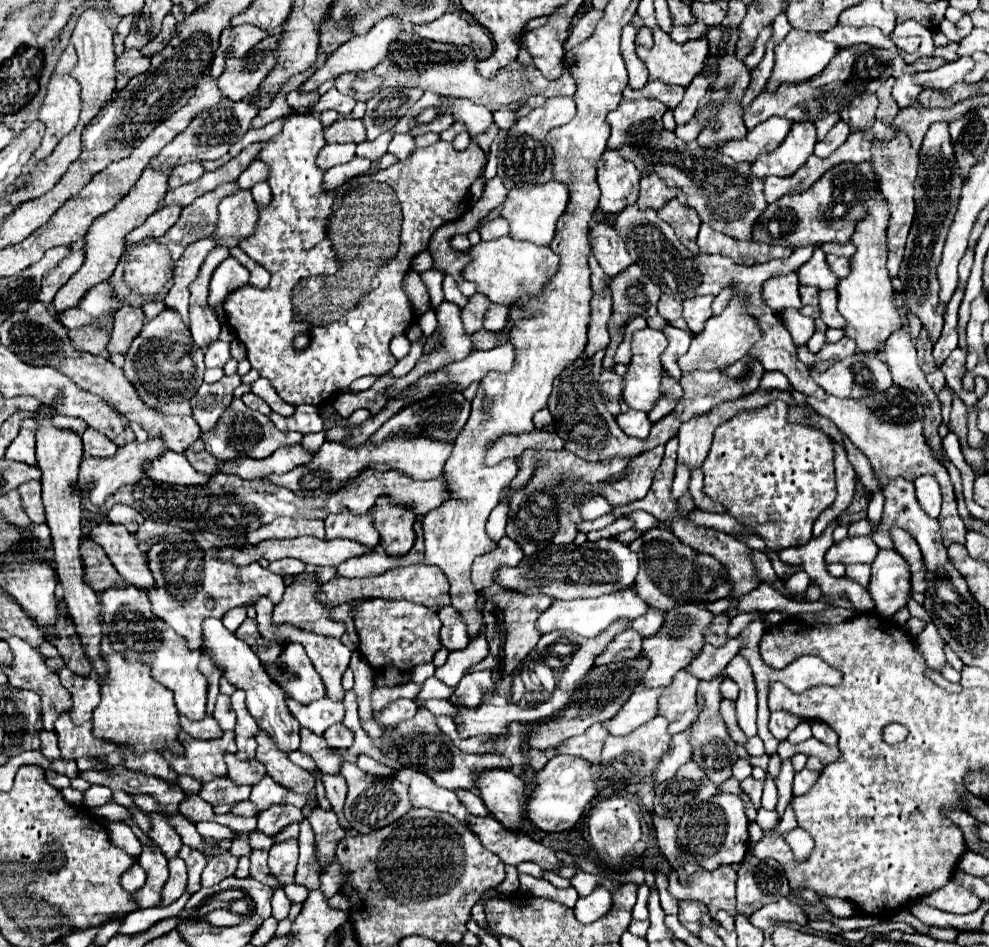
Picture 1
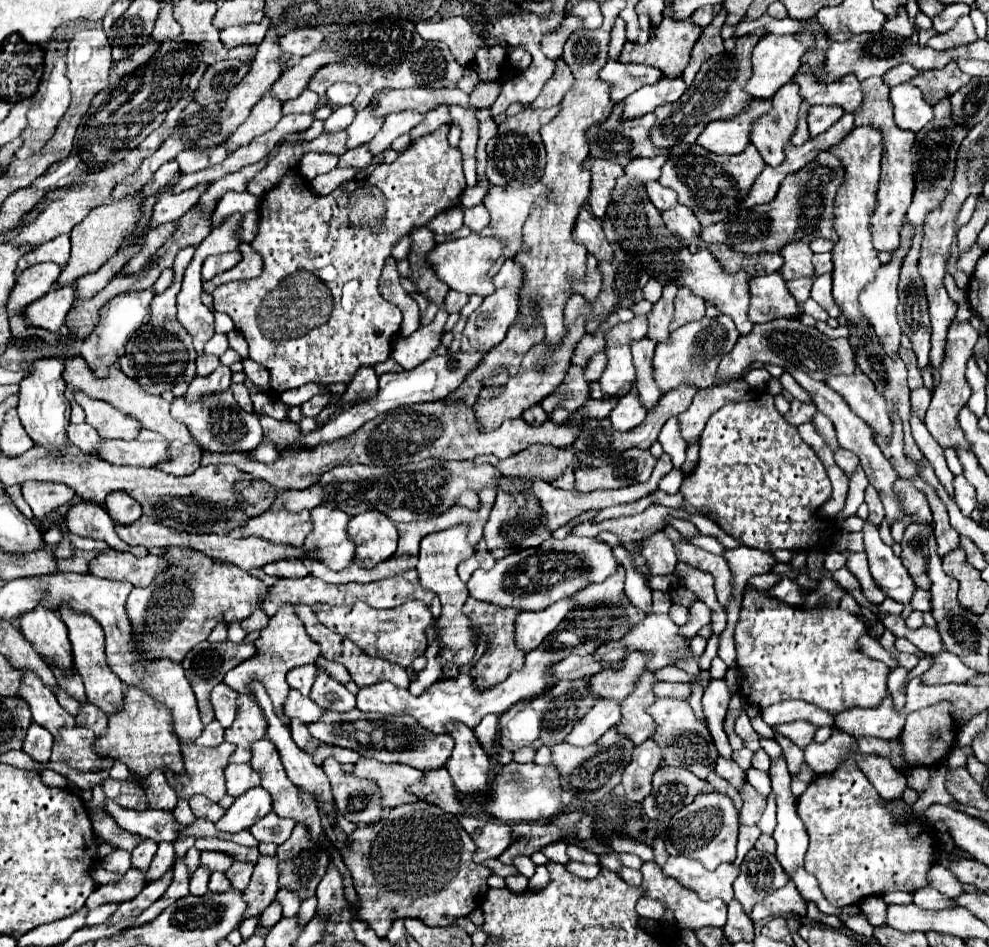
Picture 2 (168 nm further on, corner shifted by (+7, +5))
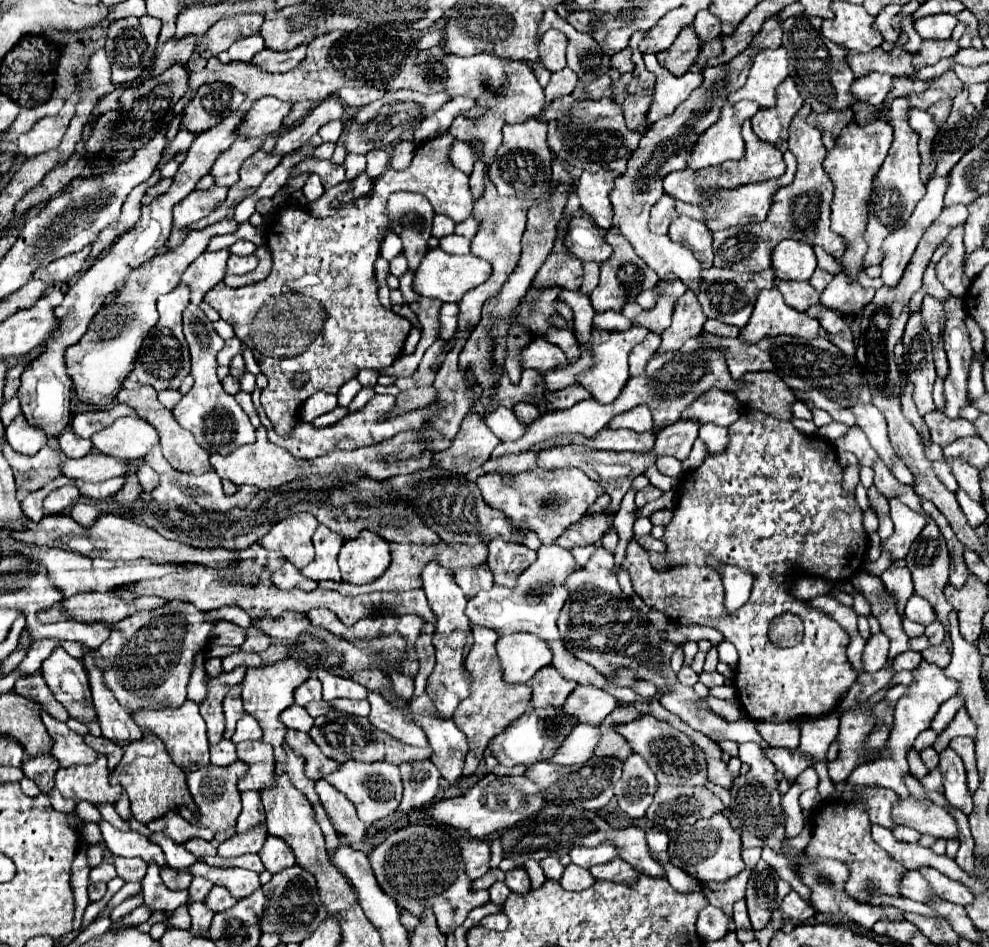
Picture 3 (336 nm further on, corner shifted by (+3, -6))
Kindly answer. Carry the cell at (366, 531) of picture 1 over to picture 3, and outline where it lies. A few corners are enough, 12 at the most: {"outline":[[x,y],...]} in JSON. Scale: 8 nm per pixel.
{"outline":[[320,524],[312,542],[316,556],[302,574],[340,582],[338,558],[344,538]]}

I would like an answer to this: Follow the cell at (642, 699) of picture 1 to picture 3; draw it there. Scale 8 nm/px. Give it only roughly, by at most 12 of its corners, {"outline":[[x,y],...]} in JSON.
{"outline":[[578,724],[550,758],[584,764],[600,742],[600,726]]}

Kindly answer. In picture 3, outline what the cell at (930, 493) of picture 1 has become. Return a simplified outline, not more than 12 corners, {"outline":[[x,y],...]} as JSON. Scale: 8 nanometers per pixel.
{"outline":[[890,500],[894,534],[884,544],[898,560],[908,554],[928,516]]}

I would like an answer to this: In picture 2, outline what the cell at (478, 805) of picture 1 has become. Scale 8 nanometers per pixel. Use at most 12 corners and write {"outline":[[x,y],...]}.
{"outline":[[444,767],[426,771],[408,787],[418,799],[462,813]]}

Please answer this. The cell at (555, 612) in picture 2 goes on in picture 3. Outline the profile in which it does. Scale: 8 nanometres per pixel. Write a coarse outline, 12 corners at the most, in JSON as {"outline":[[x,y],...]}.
{"outline":[[528,632],[500,636],[506,682],[528,682],[552,662],[548,642]]}

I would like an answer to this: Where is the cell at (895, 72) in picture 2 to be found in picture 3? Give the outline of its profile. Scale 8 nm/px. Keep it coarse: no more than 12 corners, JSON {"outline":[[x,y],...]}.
{"outline":[[890,74],[854,80],[856,100],[878,106],[892,90]]}

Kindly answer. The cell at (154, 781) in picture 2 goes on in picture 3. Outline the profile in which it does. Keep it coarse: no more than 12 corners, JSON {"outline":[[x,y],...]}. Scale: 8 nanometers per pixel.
{"outline":[[176,810],[148,822],[178,844],[214,838],[212,830],[184,820]]}

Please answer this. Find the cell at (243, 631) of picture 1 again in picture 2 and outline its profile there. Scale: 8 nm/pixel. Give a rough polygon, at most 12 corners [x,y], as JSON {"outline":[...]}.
{"outline":[[252,643],[198,645],[182,667],[202,723],[214,721],[210,691],[252,657]]}

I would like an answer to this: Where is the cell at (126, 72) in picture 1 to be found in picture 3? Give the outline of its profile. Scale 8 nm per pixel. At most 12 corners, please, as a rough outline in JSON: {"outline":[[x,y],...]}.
{"outline":[[196,36],[168,40],[156,48],[150,74],[186,64]]}

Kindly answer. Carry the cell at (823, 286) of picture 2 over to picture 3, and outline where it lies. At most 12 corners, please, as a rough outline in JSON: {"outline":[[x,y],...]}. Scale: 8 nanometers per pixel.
{"outline":[[840,272],[820,294],[838,314],[860,314],[874,288]]}

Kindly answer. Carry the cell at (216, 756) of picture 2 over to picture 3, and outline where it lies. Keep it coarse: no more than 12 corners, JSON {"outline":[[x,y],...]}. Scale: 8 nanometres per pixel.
{"outline":[[244,762],[188,774],[196,812],[178,812],[222,832],[242,810]]}

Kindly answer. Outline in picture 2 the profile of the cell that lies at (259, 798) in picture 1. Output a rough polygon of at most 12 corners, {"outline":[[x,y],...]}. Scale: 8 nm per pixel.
{"outline":[[262,787],[246,791],[216,823],[224,833],[250,829],[270,813]]}

